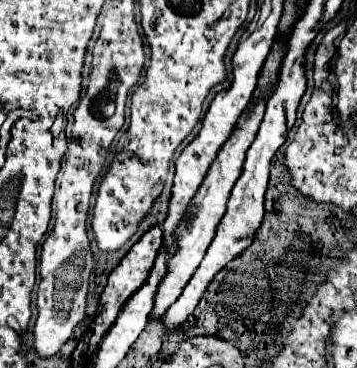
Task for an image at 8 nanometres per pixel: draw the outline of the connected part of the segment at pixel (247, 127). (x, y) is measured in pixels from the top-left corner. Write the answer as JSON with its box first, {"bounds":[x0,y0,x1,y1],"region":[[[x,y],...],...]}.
{"bounds":[151,102,265,320],"region":[[[255,102],[253,106],[245,108],[245,112],[241,114],[241,118],[237,120],[237,126],[231,134],[231,138],[225,142],[225,146],[221,148],[219,156],[215,158],[213,166],[209,168],[197,196],[193,198],[191,202],[191,208],[189,208],[189,216],[185,218],[185,222],[179,226],[177,230],[177,236],[179,236],[179,250],[171,256],[169,260],[169,272],[167,276],[161,280],[159,284],[159,292],[155,296],[155,308],[151,312],[151,320],[159,320],[165,310],[179,298],[179,294],[183,292],[185,284],[189,282],[189,278],[193,276],[193,272],[197,270],[197,266],[201,264],[213,236],[215,236],[215,228],[219,224],[219,220],[223,218],[225,214],[225,204],[229,200],[229,194],[231,194],[231,188],[233,184],[237,182],[239,174],[241,174],[241,168],[243,168],[243,160],[245,160],[245,152],[247,148],[251,146],[251,142],[255,140],[255,134],[259,130],[259,124],[261,124],[261,118],[263,118],[263,112],[265,112],[265,102]]]}

